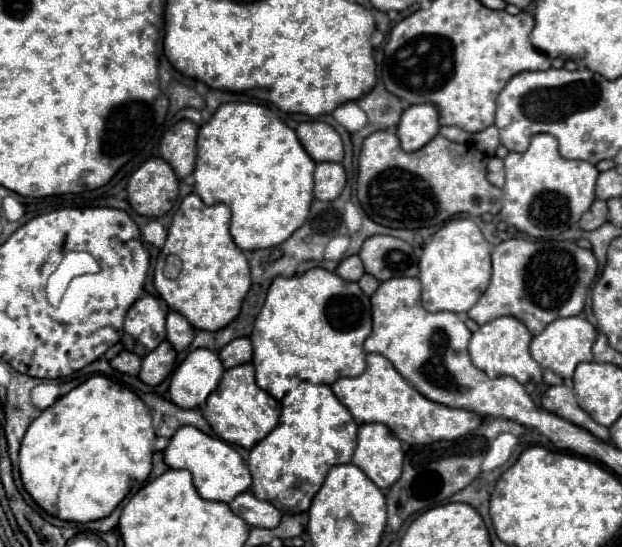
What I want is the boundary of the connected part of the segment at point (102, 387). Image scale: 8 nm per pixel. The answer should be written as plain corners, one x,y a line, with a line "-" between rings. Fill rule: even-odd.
94,374
90,376
86,382
82,382
80,386
76,386
74,390
70,390
68,394
64,394
62,398
58,398
50,408
42,410
42,414
30,424
30,428
26,430
26,436
22,440
22,446
20,446
20,476
22,476
22,482
24,482
24,488
28,490
28,494
34,498
34,502
46,510
48,514
60,518
60,520
68,520
68,522
92,522
92,520
100,520
100,518
106,518
112,514
112,510
124,500
124,496
136,488
136,486
142,486
146,482
146,478
150,476
150,470
152,470
152,442
154,442
154,428
150,426
150,410
148,406
128,388
112,382
110,378
102,376
102,374

